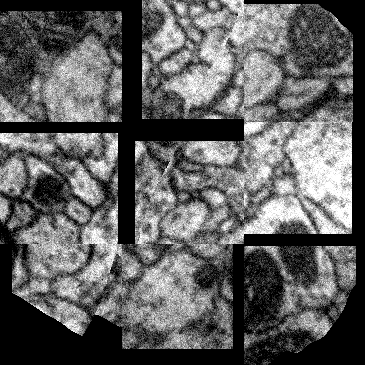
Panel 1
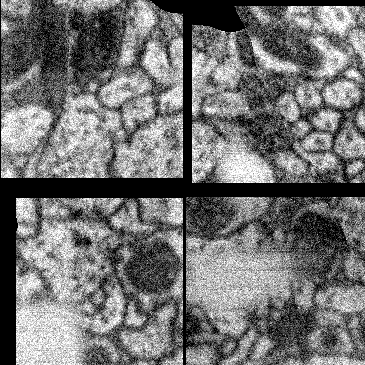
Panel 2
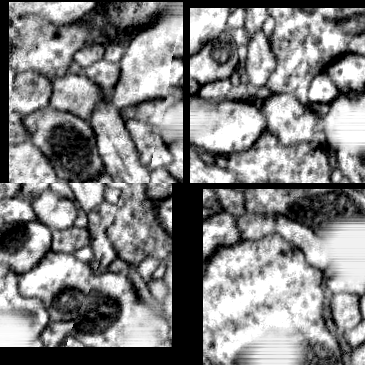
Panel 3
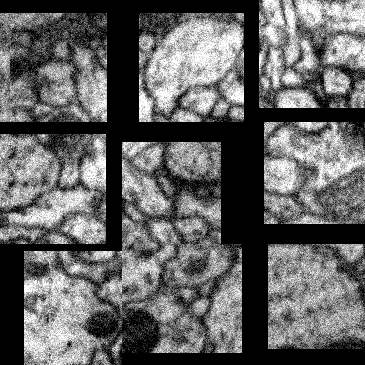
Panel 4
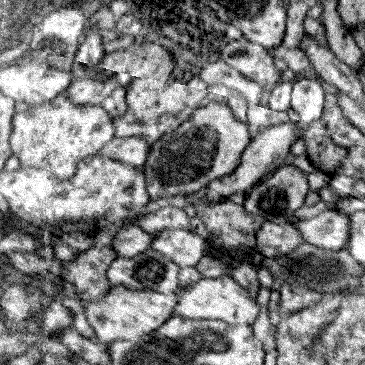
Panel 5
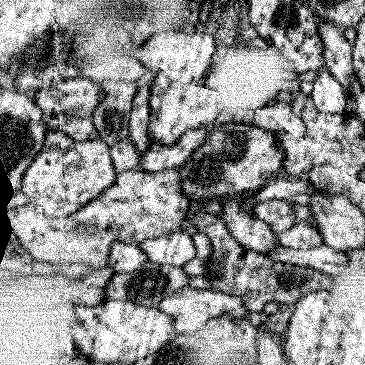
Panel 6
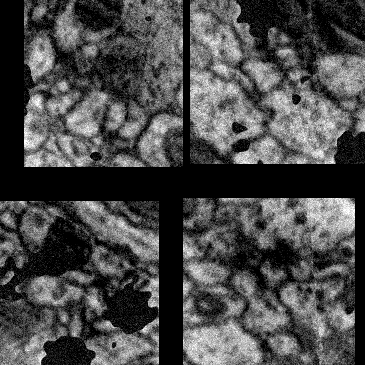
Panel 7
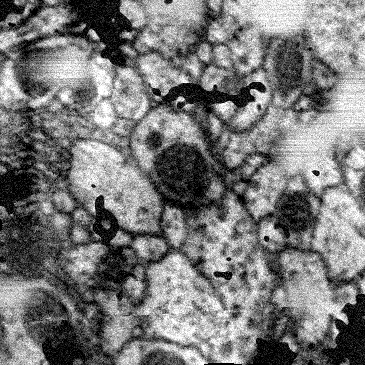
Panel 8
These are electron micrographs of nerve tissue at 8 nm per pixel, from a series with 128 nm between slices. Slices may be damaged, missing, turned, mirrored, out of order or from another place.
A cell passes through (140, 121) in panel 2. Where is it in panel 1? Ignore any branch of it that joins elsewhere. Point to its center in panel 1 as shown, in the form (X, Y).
(23, 214)

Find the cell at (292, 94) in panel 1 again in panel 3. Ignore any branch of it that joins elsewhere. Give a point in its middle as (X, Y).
(233, 202)

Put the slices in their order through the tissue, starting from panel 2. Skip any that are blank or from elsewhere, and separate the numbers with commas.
2, 7, 5, 8, 6, 1, 4, 3

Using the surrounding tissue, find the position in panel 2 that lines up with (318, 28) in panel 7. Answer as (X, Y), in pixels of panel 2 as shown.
(62, 73)

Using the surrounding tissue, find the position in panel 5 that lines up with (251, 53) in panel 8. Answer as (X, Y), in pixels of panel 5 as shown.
(300, 232)

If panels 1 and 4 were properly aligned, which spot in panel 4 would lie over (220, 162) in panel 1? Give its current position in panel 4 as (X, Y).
(161, 227)

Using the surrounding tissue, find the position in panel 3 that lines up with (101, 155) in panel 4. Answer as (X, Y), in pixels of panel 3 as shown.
(101, 164)

